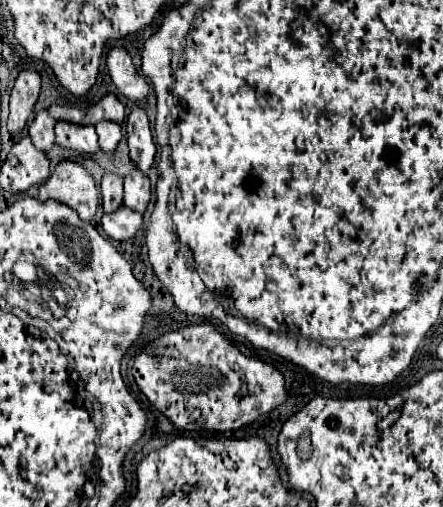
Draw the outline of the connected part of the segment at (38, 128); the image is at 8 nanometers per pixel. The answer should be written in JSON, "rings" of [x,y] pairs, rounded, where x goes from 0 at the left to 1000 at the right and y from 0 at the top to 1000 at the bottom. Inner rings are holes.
{"rings":[[[95,215],[81,223],[77,239],[68,243],[63,250],[63,266],[72,274],[72,282],[95,294],[95,298],[108,298],[117,286],[122,286],[122,235],[113,231],[108,215]]]}

